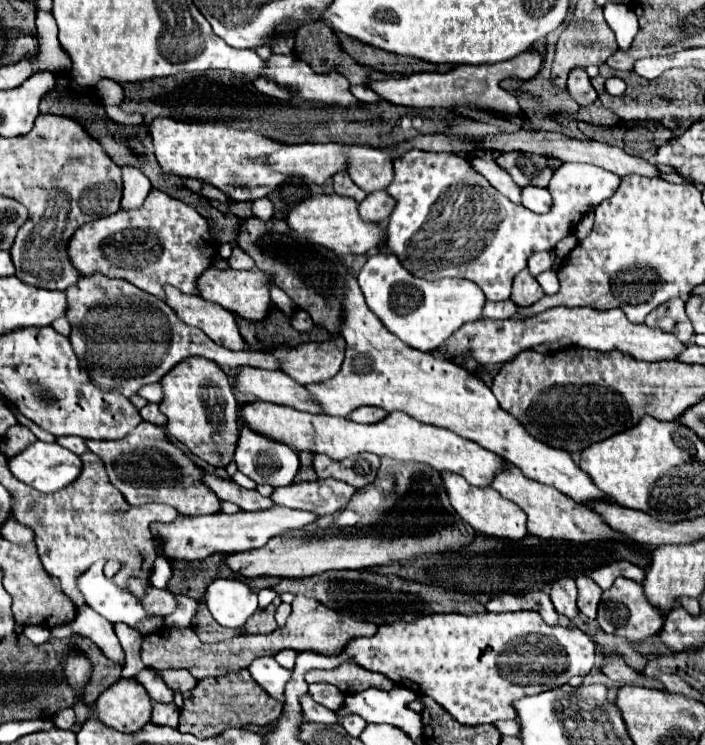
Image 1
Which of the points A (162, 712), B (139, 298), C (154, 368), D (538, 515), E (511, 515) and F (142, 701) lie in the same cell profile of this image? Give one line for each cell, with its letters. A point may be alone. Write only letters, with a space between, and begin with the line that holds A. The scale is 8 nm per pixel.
A
B C
D
E
F

